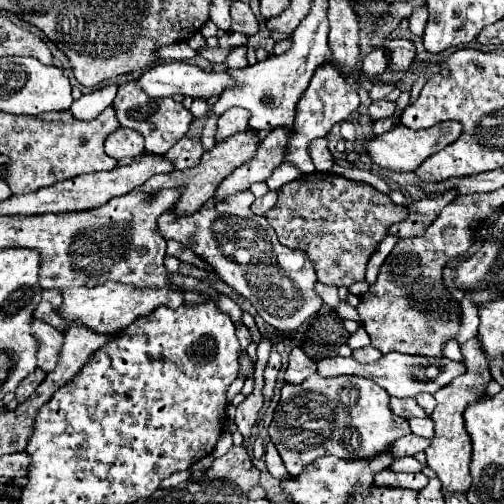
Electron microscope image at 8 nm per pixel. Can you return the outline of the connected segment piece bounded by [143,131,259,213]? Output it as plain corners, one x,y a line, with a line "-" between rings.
251,131
233,135
225,141
215,143
215,147
211,151
205,151
201,157
201,163
197,167
191,167
185,171
171,171
171,173
155,175
147,183
143,183
143,189
155,191
155,189
165,189
165,187
181,187
181,199
177,201
175,209
179,209
179,213
193,213
195,209
201,209
201,205
213,197
215,185
219,185
219,181
223,181
223,177
227,173
231,173
235,167
243,165
243,161
249,161
255,155
257,145
259,145
259,139
255,139

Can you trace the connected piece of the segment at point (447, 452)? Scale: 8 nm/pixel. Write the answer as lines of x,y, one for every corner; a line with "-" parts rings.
477,337
467,341
465,345
461,345
461,352
465,357
463,363
465,365
475,365
475,367
469,367
465,375
457,377
455,381
451,381
449,385
445,385
443,389
439,389
435,393
437,407
435,407
435,413
431,415
431,419
435,421
435,437
431,441
431,447
425,451
427,467
431,467
443,483
443,495
467,493
467,489
471,487
471,475
469,475
471,439
469,439
469,433
465,431
465,425
463,425
463,409
471,401
475,401
477,397
485,395
485,384
491,379
487,359
485,359
485,353
481,349

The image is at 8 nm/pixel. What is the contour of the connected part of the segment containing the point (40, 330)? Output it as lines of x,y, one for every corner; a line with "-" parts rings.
37,319
35,321
35,335
39,337
39,353
37,353
39,367
45,373
49,373
51,369
57,367
57,359
63,349
63,333
59,333
55,327

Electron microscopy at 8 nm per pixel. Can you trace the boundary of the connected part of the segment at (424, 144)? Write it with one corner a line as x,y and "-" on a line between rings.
445,121
441,125
435,125
429,129
419,129
419,131
407,129
403,125
395,125
393,129
381,133
381,135
373,135
373,137
365,139
363,147
365,147
365,153
383,169
397,171
397,173
399,171
415,171
429,155
433,155
433,153
441,151
443,147
447,147
449,143
457,141
461,131
463,131
463,125
457,121

